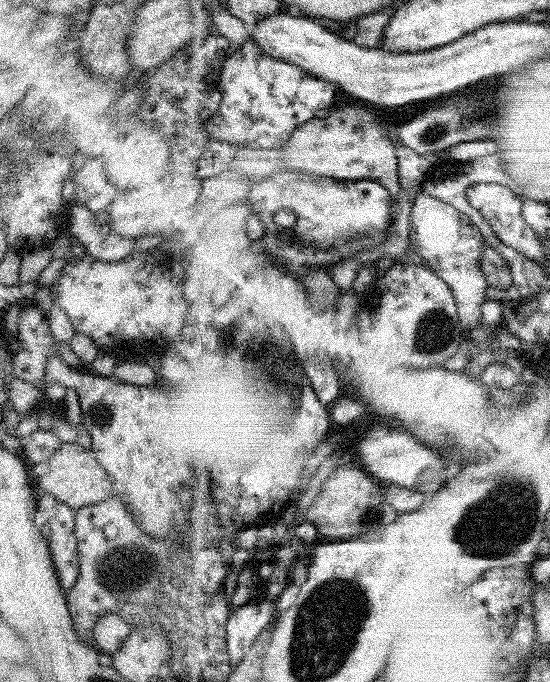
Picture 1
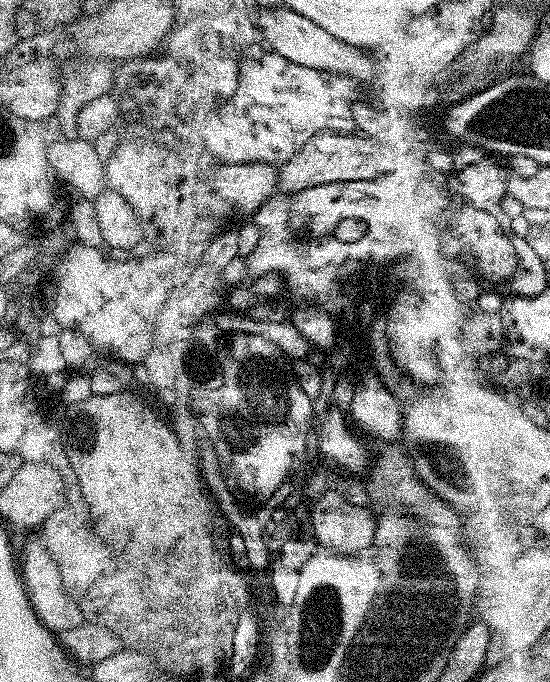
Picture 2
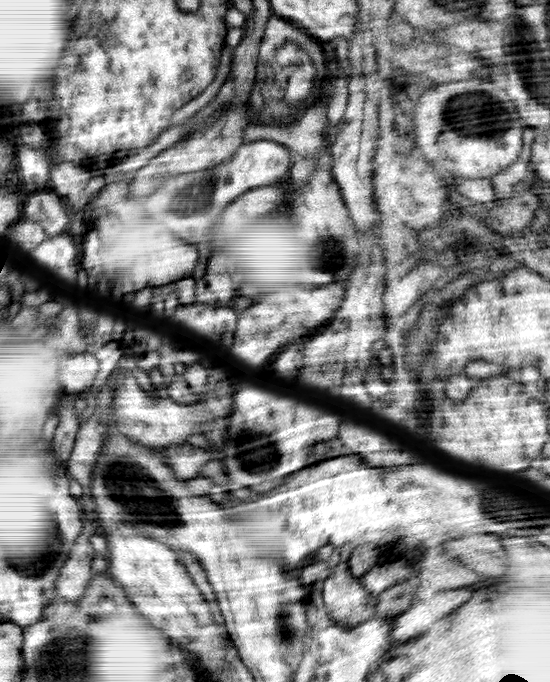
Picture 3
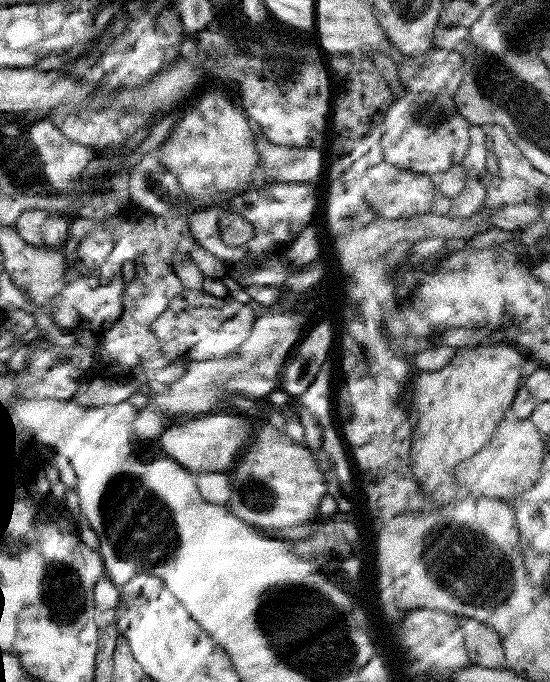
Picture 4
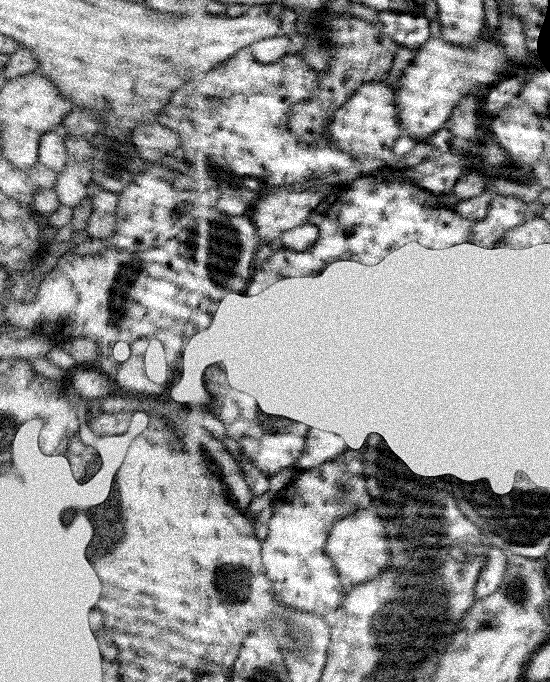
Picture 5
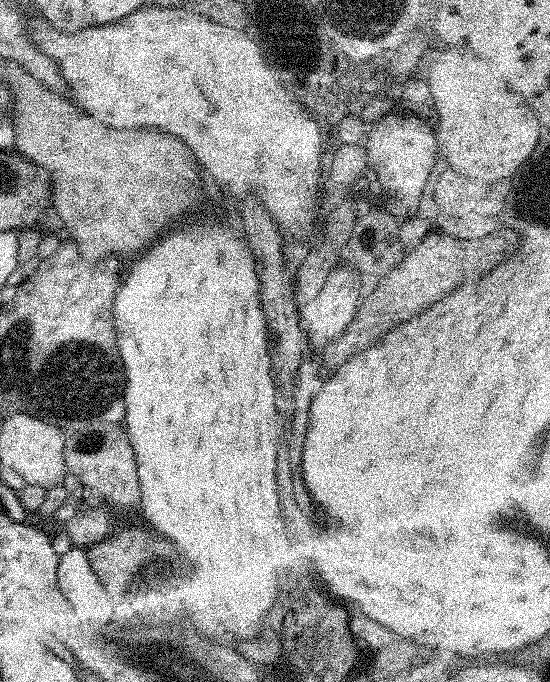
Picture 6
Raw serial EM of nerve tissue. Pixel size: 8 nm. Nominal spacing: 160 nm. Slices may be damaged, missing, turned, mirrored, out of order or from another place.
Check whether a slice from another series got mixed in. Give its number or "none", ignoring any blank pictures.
6

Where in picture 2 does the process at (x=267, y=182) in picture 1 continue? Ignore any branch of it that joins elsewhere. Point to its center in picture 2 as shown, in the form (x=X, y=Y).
(x=392, y=202)

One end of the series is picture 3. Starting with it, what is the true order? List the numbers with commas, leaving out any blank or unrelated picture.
3, 4, 1, 2, 5

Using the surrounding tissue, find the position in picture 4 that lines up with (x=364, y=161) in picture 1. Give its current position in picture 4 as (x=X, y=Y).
(x=202, y=185)

